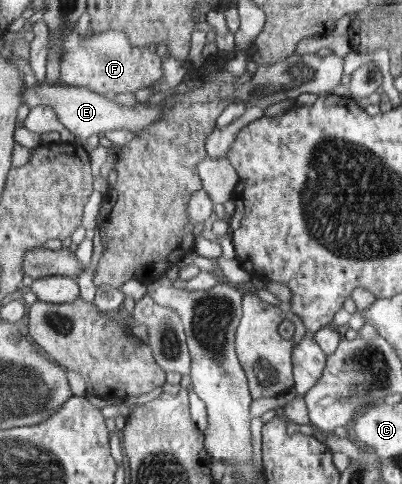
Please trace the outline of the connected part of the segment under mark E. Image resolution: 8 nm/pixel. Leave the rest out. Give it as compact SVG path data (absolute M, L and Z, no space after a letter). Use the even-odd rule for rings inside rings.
M39 83L37 87L24 87L22 91L22 101L30 109L38 105L52 107L60 121L75 135L76 143L86 144L86 139L92 135L98 135L100 131L116 131L116 129L126 129L133 133L146 129L156 123L158 119L164 119L165 113L159 105L137 105L137 107L122 107L110 95L102 95L94 92L88 87L66 86L61 87L50 83Z

